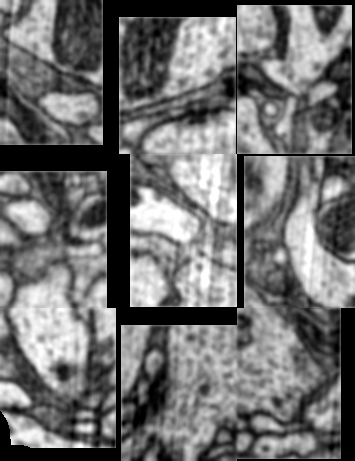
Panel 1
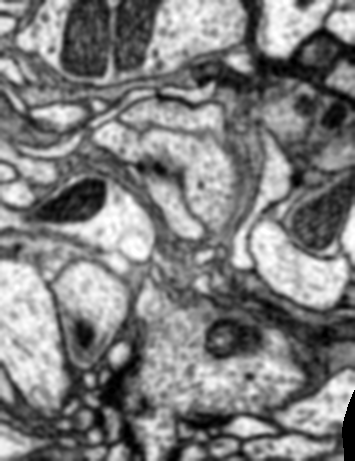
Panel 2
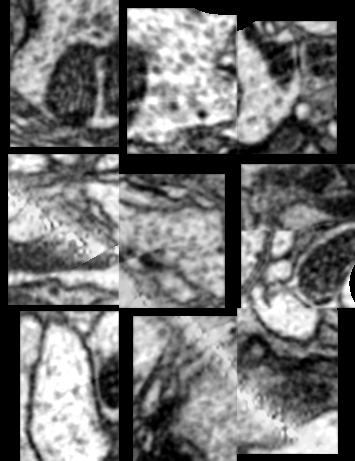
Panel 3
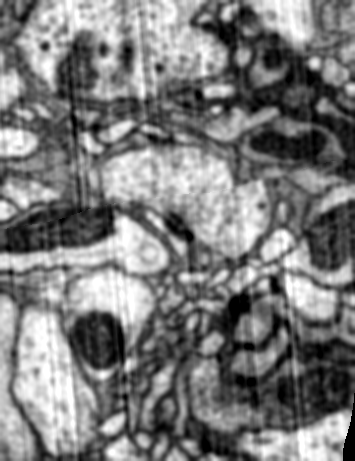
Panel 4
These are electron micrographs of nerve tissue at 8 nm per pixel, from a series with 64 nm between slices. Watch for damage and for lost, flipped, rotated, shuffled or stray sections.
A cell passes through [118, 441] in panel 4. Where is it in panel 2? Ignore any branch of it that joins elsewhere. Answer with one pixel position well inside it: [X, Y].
[97, 436]

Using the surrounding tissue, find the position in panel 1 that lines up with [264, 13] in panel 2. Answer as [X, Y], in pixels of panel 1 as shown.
[289, 23]

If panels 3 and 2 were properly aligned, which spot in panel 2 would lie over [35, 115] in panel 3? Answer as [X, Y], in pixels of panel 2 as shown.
[57, 70]

